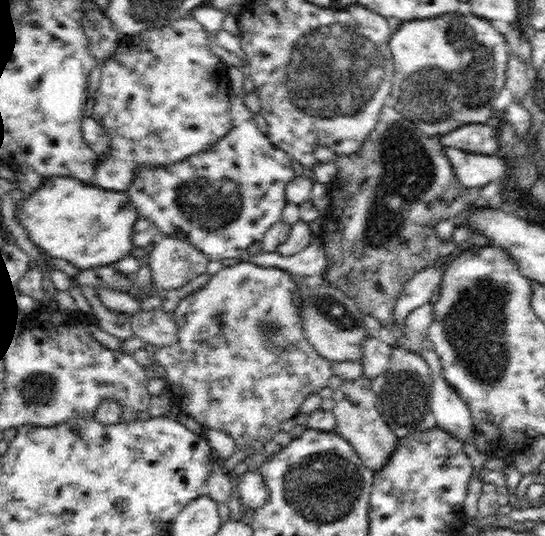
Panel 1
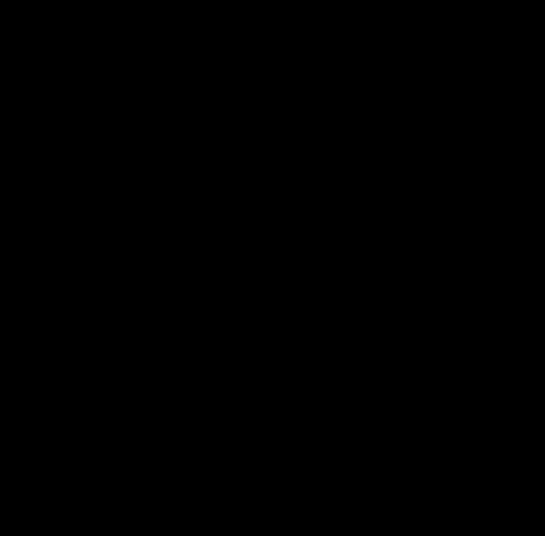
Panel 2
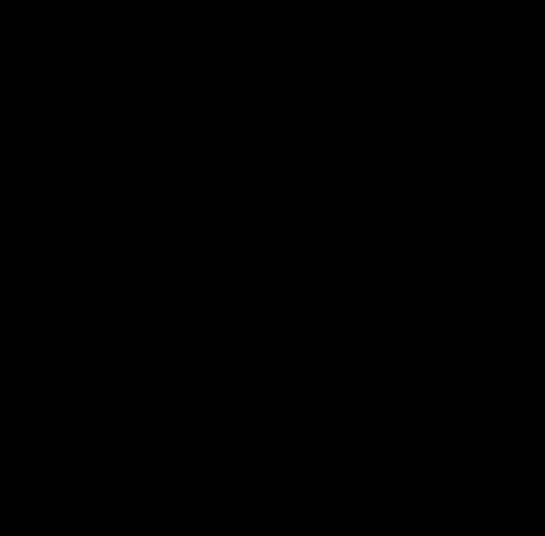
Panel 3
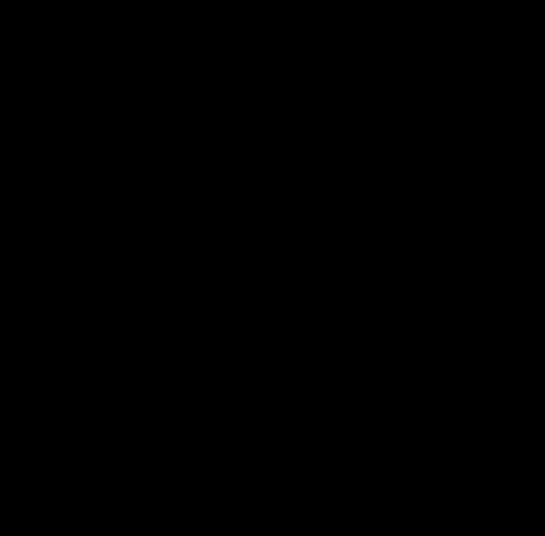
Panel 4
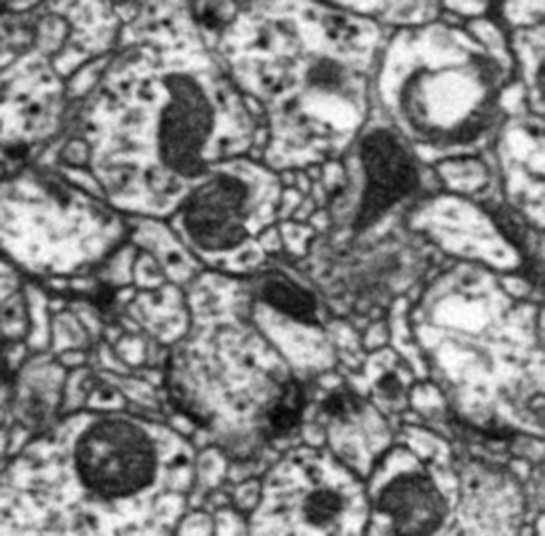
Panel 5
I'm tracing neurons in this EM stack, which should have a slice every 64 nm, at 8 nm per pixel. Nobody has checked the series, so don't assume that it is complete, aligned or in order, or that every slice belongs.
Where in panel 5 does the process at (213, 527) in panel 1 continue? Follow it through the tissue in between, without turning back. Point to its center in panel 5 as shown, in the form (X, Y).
(196, 527)

